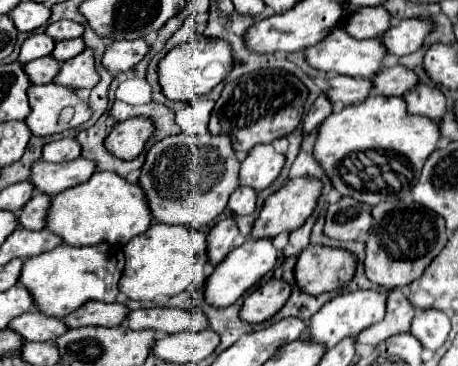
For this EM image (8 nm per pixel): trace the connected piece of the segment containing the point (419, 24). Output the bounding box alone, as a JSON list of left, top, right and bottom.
[378,18,432,56]

